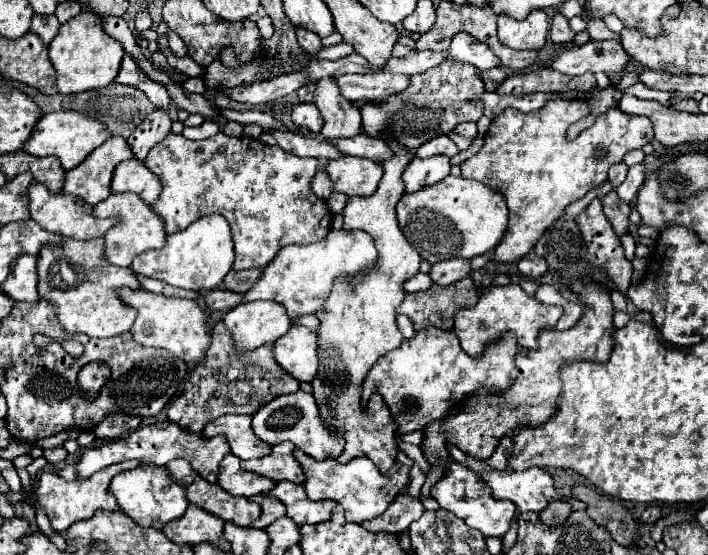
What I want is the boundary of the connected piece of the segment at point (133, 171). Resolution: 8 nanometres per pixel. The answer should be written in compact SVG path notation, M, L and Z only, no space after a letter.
M132 158L126 162L120 162L114 170L112 180L112 192L134 192L144 202L154 204L162 192L162 182L156 174L152 174L140 160Z

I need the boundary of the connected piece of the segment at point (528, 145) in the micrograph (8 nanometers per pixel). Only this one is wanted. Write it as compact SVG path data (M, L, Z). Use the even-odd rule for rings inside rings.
M552 96L540 110L528 114L516 108L506 108L492 120L480 152L460 164L464 178L478 180L506 198L510 222L506 236L496 248L494 260L516 262L528 254L544 230L562 216L568 204L604 184L612 164L618 164L626 152L642 148L654 138L652 122L646 116L634 116L620 108L610 108L608 112L598 114L592 128L568 142L568 126L588 114L588 100L568 100L562 96ZM596 150L602 150L604 158L596 158Z

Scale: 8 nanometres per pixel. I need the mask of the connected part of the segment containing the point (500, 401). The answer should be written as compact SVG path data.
M572 280L570 282L572 290L578 292L582 296L582 302L586 304L584 308L584 316L578 320L578 324L566 332L556 332L556 330L542 330L538 336L538 348L536 350L518 350L516 352L516 366L518 366L518 376L512 384L512 388L508 388L502 394L488 394L488 392L478 392L470 398L466 398L456 410L452 410L444 420L436 420L432 424L428 424L424 428L424 442L422 442L422 452L424 458L428 460L430 466L434 466L440 458L448 462L452 462L452 456L448 452L448 444L456 444L458 448L466 448L466 454L476 456L476 460L488 460L492 456L492 452L496 450L496 444L500 442L500 438L506 435L512 435L514 429L520 426L541 426L546 423L552 414L556 412L556 400L560 394L560 378L558 378L558 368L568 362L568 360L608 360L608 352L612 352L612 302L610 302L610 294L592 282L578 282Z

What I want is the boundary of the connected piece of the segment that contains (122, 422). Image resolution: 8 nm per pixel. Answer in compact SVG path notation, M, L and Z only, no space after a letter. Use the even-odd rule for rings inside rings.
M108 416L108 420L100 422L100 428L96 428L96 436L104 440L114 440L124 436L130 430L136 430L142 420L136 420L134 416Z

